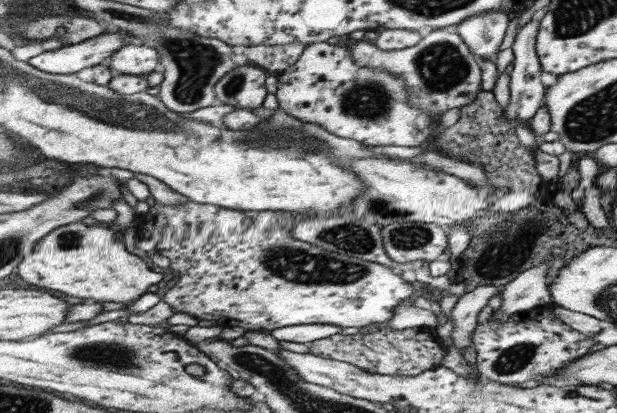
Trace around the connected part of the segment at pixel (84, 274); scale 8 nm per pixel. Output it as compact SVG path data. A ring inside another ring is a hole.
M81 222L58 227L39 240L34 250L19 264L16 273L26 283L55 294L64 292L68 296L101 303L136 302L150 286L162 284L169 274L142 260L136 251L128 252L122 239L116 242L114 229L112 225L88 226Z

